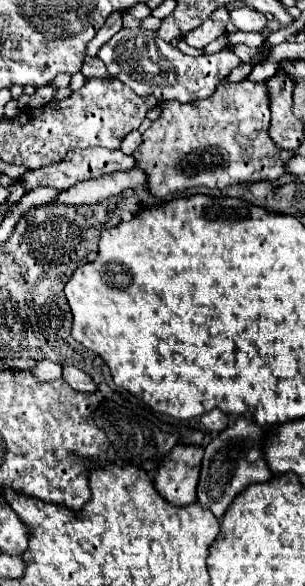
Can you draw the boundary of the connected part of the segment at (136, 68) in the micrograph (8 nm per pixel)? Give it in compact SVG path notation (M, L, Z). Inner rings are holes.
M123 28L119 30L107 44L101 46L97 58L107 66L107 72L113 78L129 82L135 94L155 96L157 100L177 100L189 102L199 98L209 98L213 88L229 76L233 68L241 64L241 60L229 52L227 48L217 54L203 56L187 56L177 46L161 40L153 30L145 28Z

